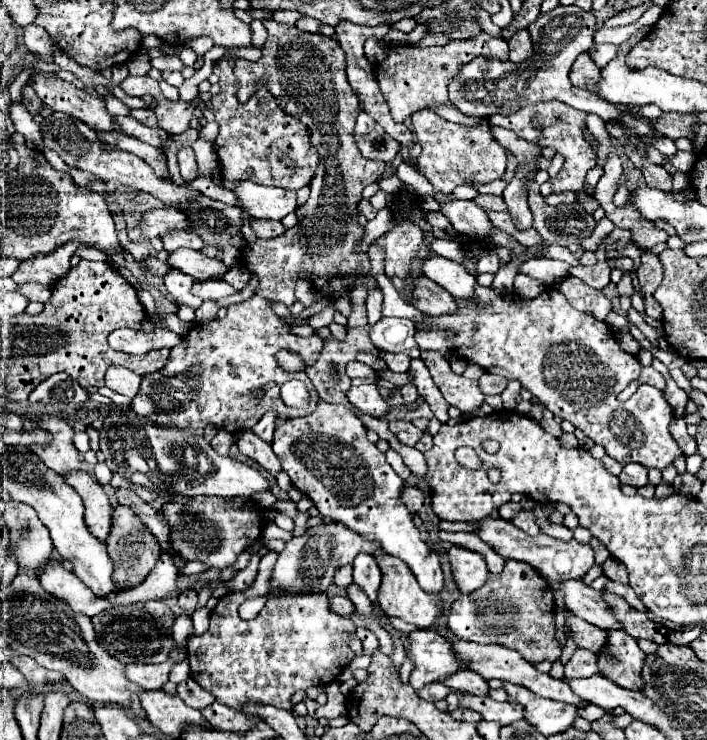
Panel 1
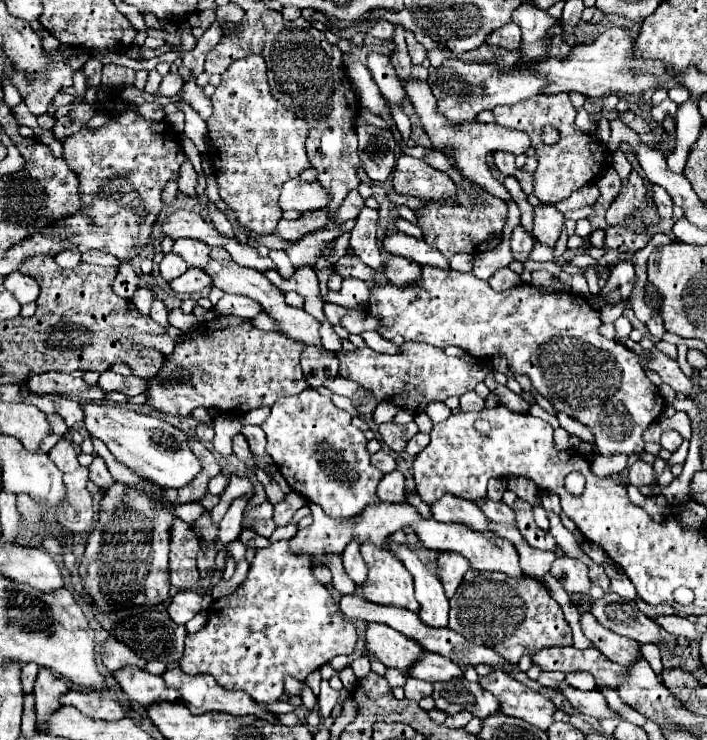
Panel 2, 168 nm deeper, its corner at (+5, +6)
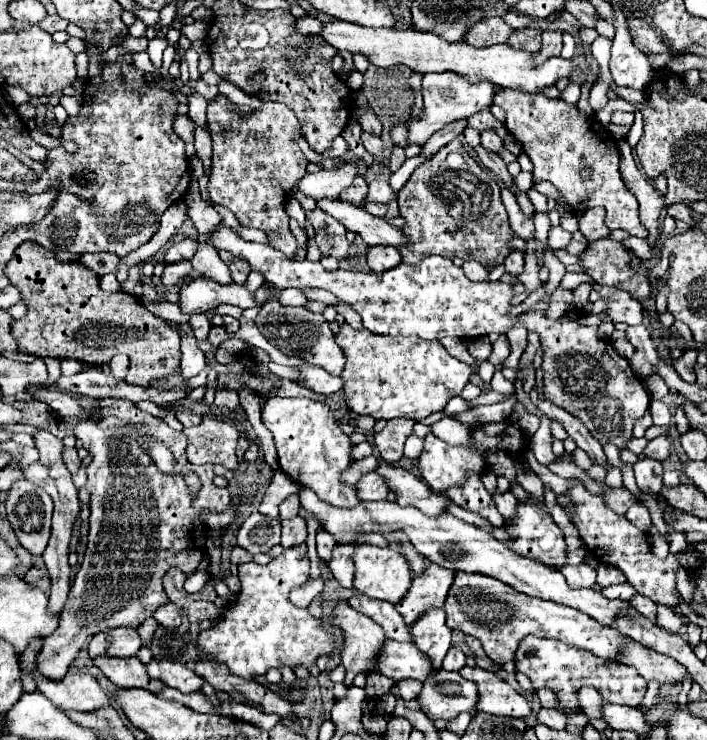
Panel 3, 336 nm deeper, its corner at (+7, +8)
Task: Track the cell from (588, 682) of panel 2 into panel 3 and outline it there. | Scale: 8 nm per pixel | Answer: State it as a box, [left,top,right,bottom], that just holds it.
[580,689,604,721]

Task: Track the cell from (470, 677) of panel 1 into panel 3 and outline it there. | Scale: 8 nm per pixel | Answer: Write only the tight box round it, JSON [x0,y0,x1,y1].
[376,639,432,681]

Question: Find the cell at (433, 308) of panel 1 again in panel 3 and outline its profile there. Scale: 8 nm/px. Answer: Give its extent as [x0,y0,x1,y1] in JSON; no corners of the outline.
[366,245,402,273]

